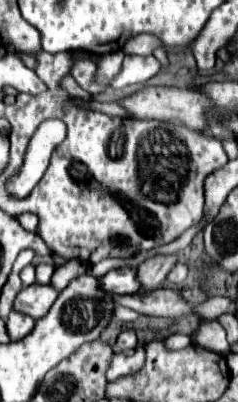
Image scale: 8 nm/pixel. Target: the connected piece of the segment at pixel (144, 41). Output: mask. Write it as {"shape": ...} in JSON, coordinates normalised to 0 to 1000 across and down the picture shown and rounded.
{"shape":[[[597,82],[580,92],[555,92],[521,112],[521,132],[529,137],[630,137],[630,102],[639,102],[639,92],[622,82]]]}

